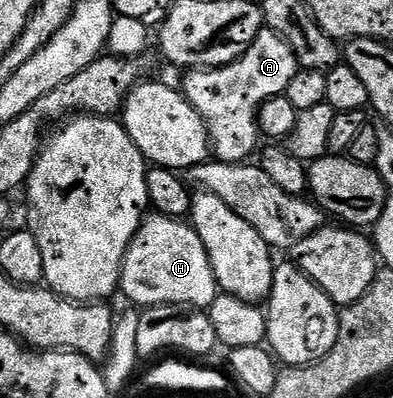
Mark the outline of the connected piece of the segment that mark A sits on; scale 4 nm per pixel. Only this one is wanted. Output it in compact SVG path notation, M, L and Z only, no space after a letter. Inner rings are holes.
M268 28L255 36L251 48L226 66L214 70L190 70L184 75L183 93L199 114L209 133L209 148L218 162L245 164L258 149L257 111L264 102L284 94L287 84L295 80L299 63L291 47Z

